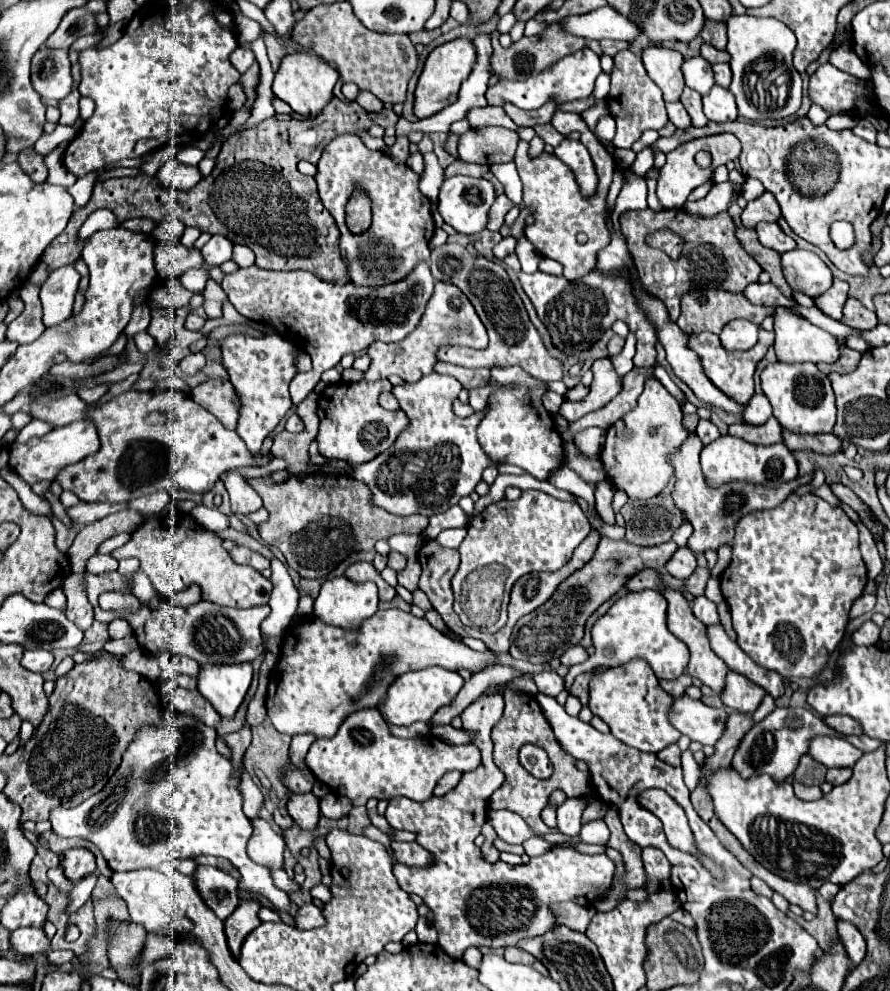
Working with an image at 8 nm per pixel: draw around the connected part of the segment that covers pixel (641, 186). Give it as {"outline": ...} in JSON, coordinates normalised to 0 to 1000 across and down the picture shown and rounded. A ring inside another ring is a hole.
{"outline":[[[713,177],[700,185],[700,191],[693,199],[693,207],[688,216],[688,224],[690,232],[694,237],[698,237],[696,226],[696,215],[707,213],[707,211],[725,211],[727,209],[727,187],[725,181],[716,181]]]}

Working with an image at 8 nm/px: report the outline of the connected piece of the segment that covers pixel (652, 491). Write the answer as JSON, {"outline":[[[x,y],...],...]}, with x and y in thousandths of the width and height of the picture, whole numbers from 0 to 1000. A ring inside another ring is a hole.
{"outline":[[[729,380],[722,397],[716,403],[716,409],[682,433],[675,465],[680,479],[693,493],[704,495],[704,499],[711,504],[729,504],[743,497],[743,493],[756,481],[756,473],[752,471],[747,457],[752,457],[756,451],[763,451],[772,443],[765,421],[767,415],[761,403],[736,380]],[[734,431],[738,437],[731,439]]]}

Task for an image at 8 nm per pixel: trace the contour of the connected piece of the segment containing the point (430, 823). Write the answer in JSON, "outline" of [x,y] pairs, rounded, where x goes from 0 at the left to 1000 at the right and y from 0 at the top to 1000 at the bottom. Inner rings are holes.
{"outline":[[[563,699],[554,701],[540,701],[534,709],[529,709],[520,719],[520,736],[527,740],[534,740],[534,746],[529,748],[538,758],[540,758],[540,770],[534,778],[520,780],[518,788],[513,790],[511,796],[507,796],[498,804],[484,804],[475,810],[466,810],[462,806],[439,806],[437,814],[433,818],[433,824],[442,837],[457,837],[466,841],[466,849],[480,857],[487,863],[487,871],[482,875],[457,875],[457,873],[442,873],[442,883],[446,891],[453,895],[457,901],[471,903],[478,913],[487,921],[487,933],[493,941],[493,954],[509,966],[518,968],[520,960],[525,956],[574,956],[581,954],[585,948],[592,946],[603,946],[617,939],[624,933],[621,921],[617,917],[619,911],[630,911],[630,909],[644,909],[651,913],[664,913],[671,903],[684,897],[689,883],[691,883],[691,871],[678,861],[678,863],[657,863],[651,861],[648,857],[637,857],[637,855],[621,855],[615,861],[599,865],[594,873],[570,873],[565,869],[552,873],[543,869],[538,855],[534,855],[534,845],[540,839],[540,832],[547,828],[547,812],[549,804],[558,794],[565,790],[563,776],[554,770],[554,750],[552,750],[552,736],[554,732],[563,726],[565,721],[565,705]]]}

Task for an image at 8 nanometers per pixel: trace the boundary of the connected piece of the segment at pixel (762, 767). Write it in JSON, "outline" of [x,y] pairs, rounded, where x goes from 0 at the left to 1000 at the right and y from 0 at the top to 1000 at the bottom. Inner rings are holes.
{"outline":[[[887,713],[871,715],[855,730],[848,730],[846,736],[837,742],[837,748],[833,748],[824,764],[824,776],[828,776],[835,786],[862,780],[873,790],[882,788],[896,776],[900,762],[907,760],[909,746],[913,742],[940,742],[940,740],[931,738],[931,734],[927,734],[922,724],[918,724],[909,715],[887,715]]]}

